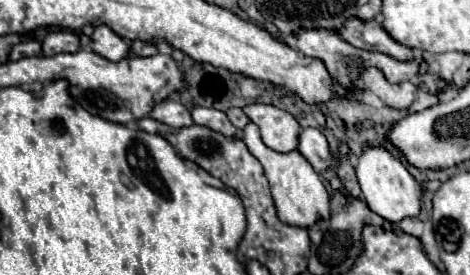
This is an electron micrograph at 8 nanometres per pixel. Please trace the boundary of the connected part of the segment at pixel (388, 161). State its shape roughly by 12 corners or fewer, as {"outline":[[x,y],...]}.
{"outline":[[381,146],[357,156],[365,202],[389,222],[417,216],[419,182]]}

